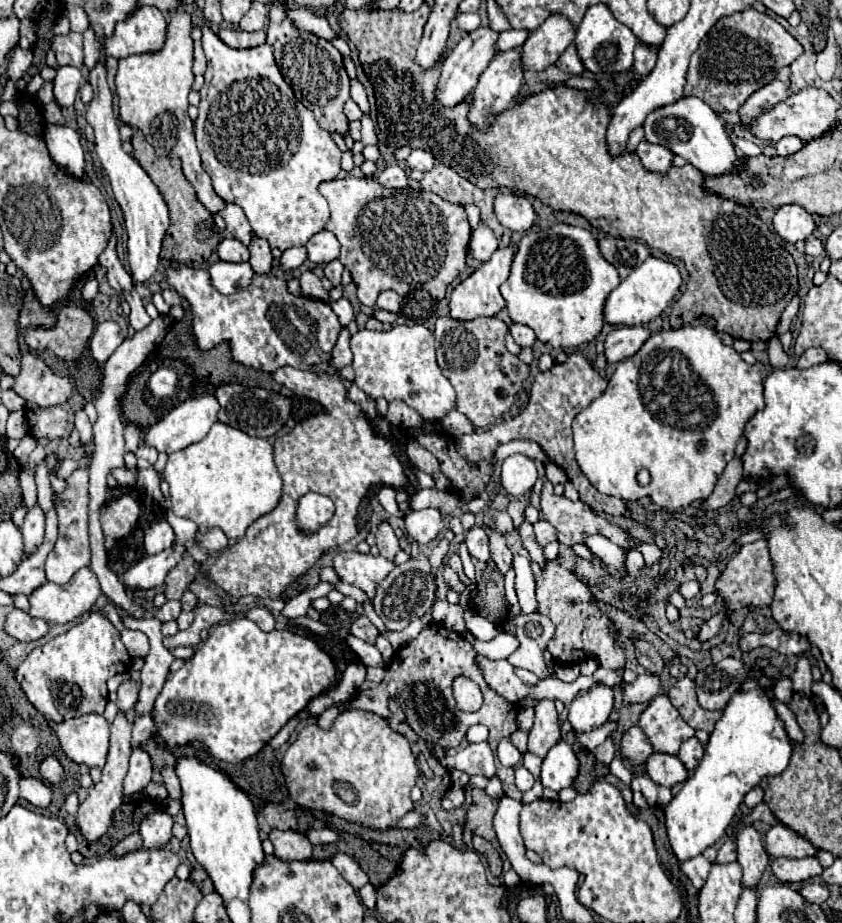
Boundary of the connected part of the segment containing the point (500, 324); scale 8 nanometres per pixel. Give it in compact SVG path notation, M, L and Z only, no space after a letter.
M440 317L434 327L438 365L458 393L458 411L476 427L488 427L508 413L514 405L514 397L522 391L530 375L530 365L506 351L506 333L508 325L498 317L478 317L474 321Z

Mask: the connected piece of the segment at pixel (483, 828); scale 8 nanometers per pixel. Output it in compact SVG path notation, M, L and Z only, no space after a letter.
M472 789L472 805L468 809L466 815L466 825L464 825L464 843L467 849L473 850L472 839L475 835L488 839L499 852L503 852L498 844L496 835L494 835L494 827L492 827L492 819L496 813L496 805L498 801L488 797L482 789Z

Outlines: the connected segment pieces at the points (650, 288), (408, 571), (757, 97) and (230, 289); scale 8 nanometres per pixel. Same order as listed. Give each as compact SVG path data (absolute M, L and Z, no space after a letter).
M648 257L606 297L604 321L610 325L646 325L670 305L676 291L680 289L680 283L682 283L682 277L674 263Z
M416 555L412 557L412 561L404 565L396 565L388 573L388 577L378 585L374 597L374 611L386 623L388 629L400 631L406 629L416 617L432 609L434 599L436 599L436 581L432 579L432 565L424 555Z
M772 81L766 87L758 89L752 97L748 97L748 101L738 109L740 113L740 121L744 125L748 125L754 117L758 117L762 111L774 107L778 101L784 101L792 95L790 91L790 81Z
M220 261L220 263L214 263L208 271L212 277L212 285L224 295L232 295L238 289L248 287L252 277L256 275L248 261L244 261L244 263Z

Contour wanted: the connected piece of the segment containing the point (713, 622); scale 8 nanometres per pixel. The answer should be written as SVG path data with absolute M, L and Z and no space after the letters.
M727 611L725 613L717 614L710 620L706 621L698 632L697 638L700 642L706 642L709 639L718 635L721 631L722 623L728 617Z

